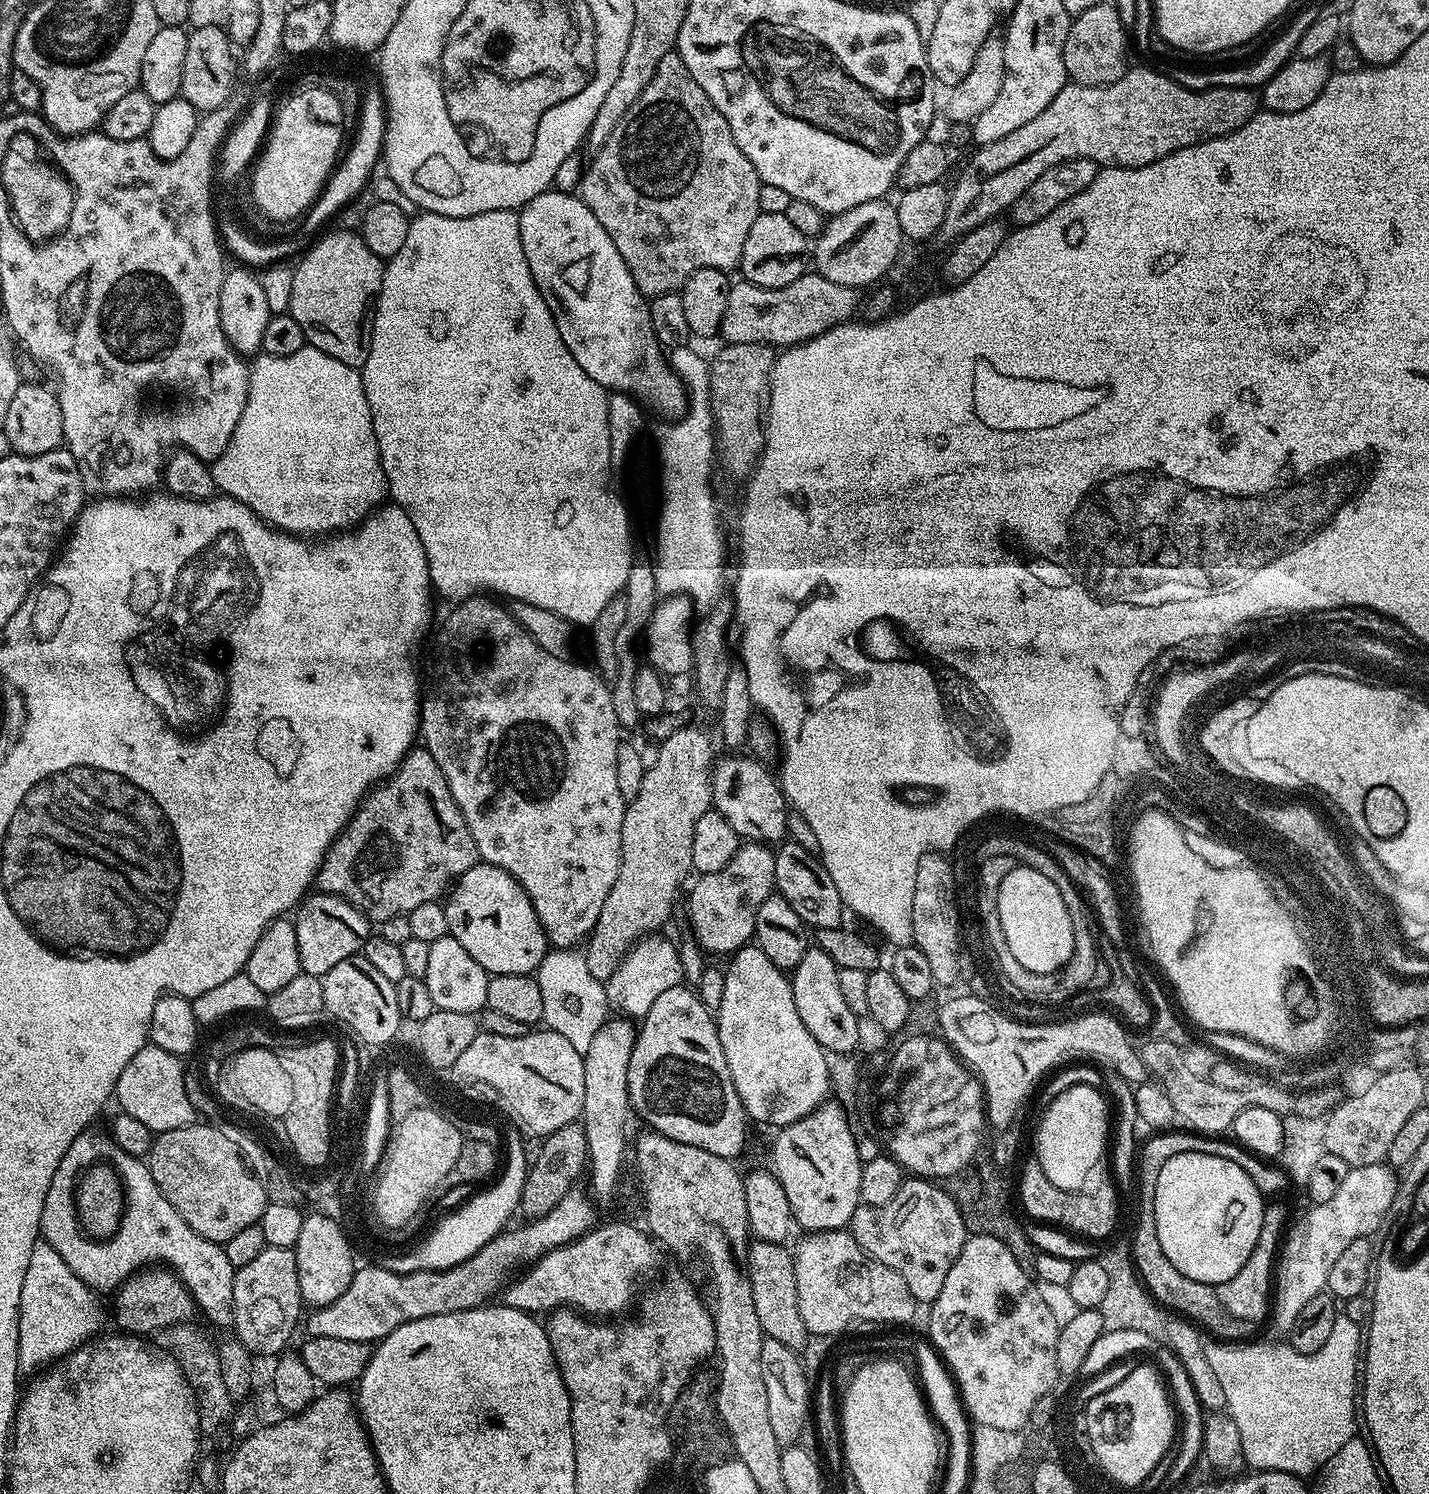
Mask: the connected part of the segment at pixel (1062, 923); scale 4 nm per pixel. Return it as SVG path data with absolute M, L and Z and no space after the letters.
M1017 866L1014 870L1006 872L1006 878L998 888L998 918L1002 922L1002 934L1006 934L1006 946L1010 946L1010 954L1018 958L1020 965L1031 972L1057 972L1068 961L1071 952L1077 949L1070 913L1062 902L1059 888L1034 869Z

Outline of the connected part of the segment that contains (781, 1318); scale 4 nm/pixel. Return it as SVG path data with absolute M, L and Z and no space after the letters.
M753 1239L748 1246L748 1277L750 1290L754 1294L754 1310L765 1337L777 1340L797 1350L803 1349L809 1333L806 1322L802 1322L802 1310L798 1310L798 1286L794 1282L793 1253L787 1252L784 1244L771 1244Z

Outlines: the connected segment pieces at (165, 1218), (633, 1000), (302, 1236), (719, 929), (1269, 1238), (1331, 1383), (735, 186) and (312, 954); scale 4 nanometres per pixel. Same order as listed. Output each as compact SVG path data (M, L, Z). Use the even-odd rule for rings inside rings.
M89 1130L78 1134L78 1138L74 1138L72 1143L72 1148L66 1150L66 1154L62 1158L62 1162L58 1162L58 1170L54 1170L54 1178L50 1178L50 1190L46 1190L46 1202L42 1202L42 1222L40 1223L40 1234L42 1240L47 1243L49 1246L53 1247L54 1250L58 1252L59 1257L66 1262L66 1265L70 1270L78 1276L78 1278L85 1284L86 1287L91 1288L97 1294L105 1294L104 1292L109 1292L109 1294L115 1293L124 1281L130 1279L136 1272L139 1272L145 1266L167 1266L171 1269L172 1272L179 1277L181 1283L188 1288L189 1293L192 1295L193 1302L195 1307L199 1309L202 1313L204 1311L204 1316L212 1324L217 1324L220 1328L226 1328L226 1330L232 1328L232 1299L234 1298L234 1278L236 1277L236 1269L233 1268L230 1258L226 1258L223 1247L216 1244L212 1240L207 1240L202 1238L202 1234L198 1234L193 1228L190 1227L187 1222L182 1218L182 1214L178 1214L178 1210L174 1210L174 1206L170 1206L170 1202L166 1202L166 1198L162 1194L162 1190L158 1190L158 1182L154 1182L154 1174L150 1174L147 1163L139 1156L131 1156L125 1152L117 1150L116 1142L112 1139L111 1135L105 1134L104 1136L100 1132L95 1132L95 1130ZM103 1152L113 1152L112 1159L110 1159L110 1164L112 1168L115 1169L117 1175L123 1181L123 1192L126 1197L126 1203L124 1205L123 1216L121 1222L117 1227L115 1233L108 1239L93 1239L87 1234L87 1232L82 1229L80 1224L77 1221L77 1212L76 1212L76 1201L74 1199L76 1194L77 1181L82 1175L82 1167L80 1168L80 1163L83 1162L84 1156L100 1156Z
M649 934L633 948L627 949L614 974L606 981L609 1005L617 1013L628 1018L642 1018L650 1010L650 1006L654 1006L658 994L681 983L680 956L670 941L659 940L660 938L659 935Z
M313 1211L305 1215L302 1230L298 1233L295 1246L296 1269L298 1270L298 1286L300 1299L312 1308L321 1308L334 1302L350 1286L352 1276L356 1272L357 1262L350 1262L348 1248L345 1247L343 1231L329 1223L329 1219L320 1220L320 1215Z
M744 842L726 867L699 877L688 896L688 920L706 951L734 954L755 937L760 907L776 888L775 861L776 853L767 843Z
M1265 1203L1262 1230L1258 1234L1258 1242L1254 1242L1254 1250L1250 1250L1250 1258L1230 1278L1226 1284L1216 1288L1217 1296L1225 1313L1233 1321L1244 1321L1247 1324L1256 1324L1264 1315L1270 1312L1270 1301L1273 1299L1274 1269L1277 1266L1278 1249L1282 1244L1282 1233L1285 1231L1284 1208L1280 1204ZM1281 1231L1281 1232L1280 1232Z
M1343 1314L1337 1315L1334 1322L1334 1330L1330 1333L1330 1338L1326 1338L1326 1346L1314 1354L1307 1356L1301 1352L1296 1352L1287 1343L1281 1344L1250 1344L1252 1342L1216 1342L1209 1343L1206 1347L1206 1359L1210 1362L1210 1367L1214 1369L1214 1374L1218 1374L1218 1383L1222 1385L1222 1391L1226 1394L1226 1411L1231 1416L1233 1422L1238 1426L1238 1434L1242 1438L1242 1454L1245 1465L1249 1469L1257 1472L1285 1472L1291 1476L1301 1478L1311 1477L1319 1473L1346 1442L1350 1442L1357 1435L1358 1428L1358 1365L1362 1360L1362 1328L1361 1325L1350 1322L1350 1318Z
M673 50L658 62L650 86L638 94L638 102L622 114L614 132L601 148L595 149L592 165L580 180L578 195L590 208L590 214L602 222L602 230L610 234L622 262L630 270L638 290L645 297L661 296L683 288L694 270L717 268L731 273L739 269L746 234L761 214L758 190L761 178L750 158L742 154L726 118L706 98L706 90L690 78L686 62Z
M312 894L295 909L294 923L298 934L300 970L311 976L324 977L338 962L357 955L370 935L370 921L341 896Z

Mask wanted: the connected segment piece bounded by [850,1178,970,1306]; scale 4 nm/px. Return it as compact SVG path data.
M908 1178L886 1202L886 1206L861 1204L854 1210L850 1231L862 1250L873 1256L882 1266L898 1270L910 1286L910 1294L921 1305L931 1305L942 1294L942 1282L950 1274L950 1266L962 1254L962 1246L969 1238L960 1207L951 1191L940 1189L939 1183L927 1178Z

